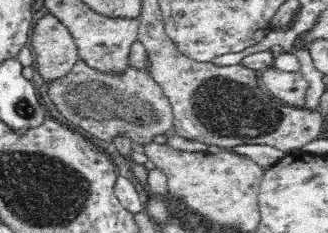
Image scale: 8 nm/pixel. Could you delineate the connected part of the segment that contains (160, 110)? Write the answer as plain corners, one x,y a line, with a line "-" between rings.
79,59
71,68
71,72
48,82
50,83
48,102
55,104
56,115
61,116
61,120
65,120
65,124
69,124
69,128
74,128
86,138
92,136
94,142
101,141
104,148
111,148
113,138
117,135
127,137
136,147
143,146
153,142
152,140
155,140
155,136
159,136
159,134
172,133
174,128
172,106
164,95
163,89
153,80
148,67
137,71
129,64
125,68
125,72
112,74
112,72
99,72

